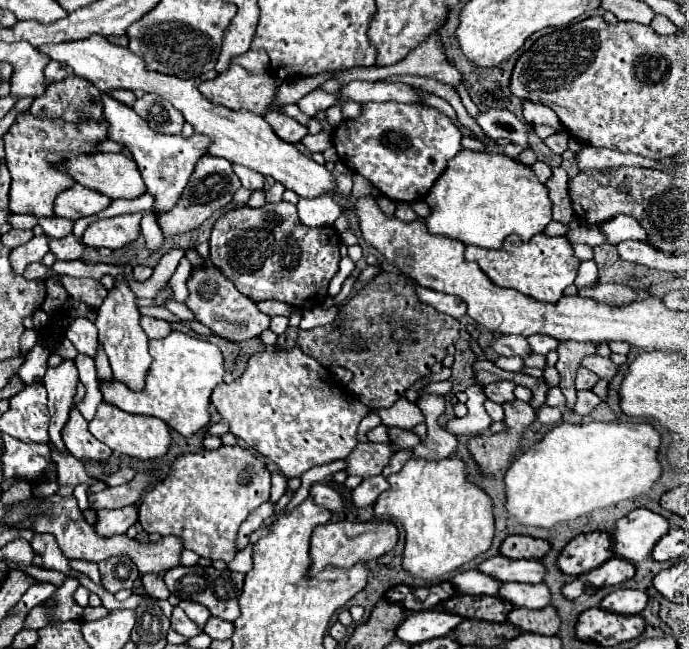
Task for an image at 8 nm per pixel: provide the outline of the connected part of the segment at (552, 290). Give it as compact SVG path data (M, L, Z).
M543 233L531 237L529 241L521 241L517 235L509 235L503 247L497 251L469 245L465 249L465 259L475 261L495 285L517 289L519 293L543 303L557 303L563 297L565 287L573 285L579 269L579 259L575 257L571 243L565 237L547 237Z

